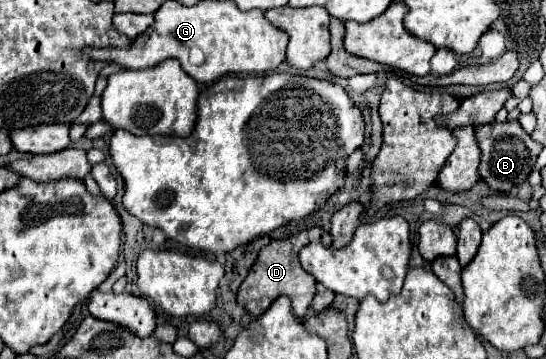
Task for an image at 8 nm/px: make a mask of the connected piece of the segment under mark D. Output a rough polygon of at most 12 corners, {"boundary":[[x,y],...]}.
{"boundary":[[320,227],[260,249],[238,291],[238,303],[260,317],[288,295],[306,317],[316,279],[298,251],[314,241],[332,245]]}

